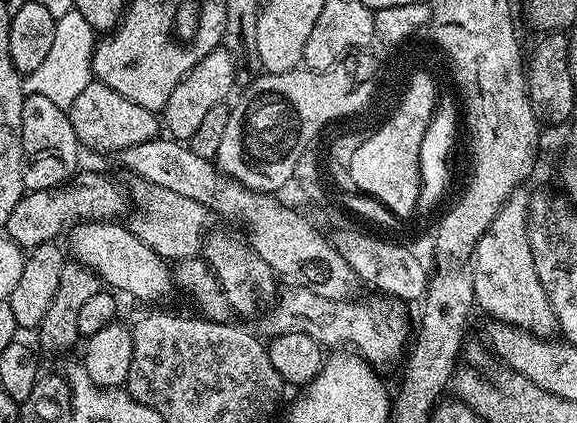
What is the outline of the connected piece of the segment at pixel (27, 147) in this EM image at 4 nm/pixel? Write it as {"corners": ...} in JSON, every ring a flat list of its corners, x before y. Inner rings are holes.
{"corners":[[32,94,22,99,22,188,57,189,75,176,80,142,65,108,44,95],[75,168,75,169,74,169]]}

